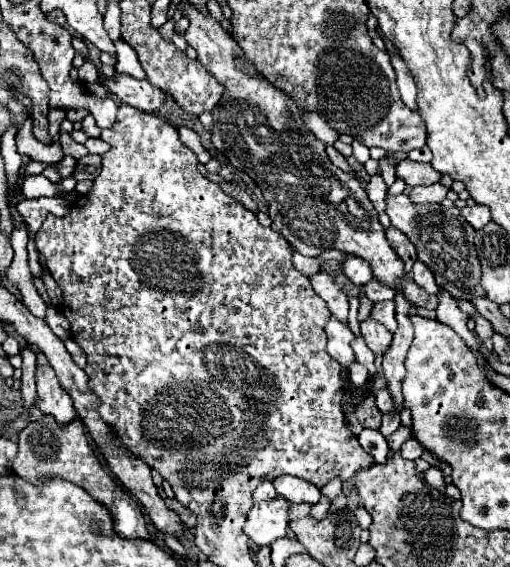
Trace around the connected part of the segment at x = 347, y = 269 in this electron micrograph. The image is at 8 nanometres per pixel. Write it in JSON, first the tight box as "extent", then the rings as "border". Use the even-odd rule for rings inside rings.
{"extent":[343,255,373,287],"border":[[[347,255],[347,261],[343,263],[343,273],[359,287],[373,279],[371,267],[367,265],[367,261],[363,261],[359,257],[351,257],[351,255]]]}

